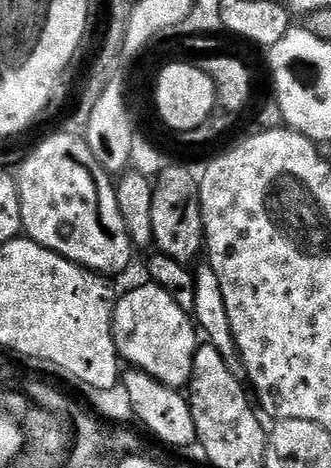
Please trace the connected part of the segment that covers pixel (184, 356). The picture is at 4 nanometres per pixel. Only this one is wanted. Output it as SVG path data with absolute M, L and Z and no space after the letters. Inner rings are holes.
M145 285L128 291L123 298L121 295L114 303L114 343L118 357L166 386L185 387L192 376L192 360L200 345L196 323L164 288Z

